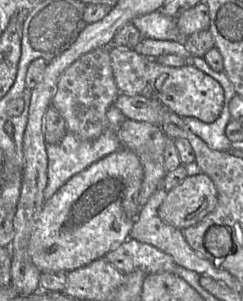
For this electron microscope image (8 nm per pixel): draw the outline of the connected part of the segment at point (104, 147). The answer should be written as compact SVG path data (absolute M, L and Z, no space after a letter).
M114 105L108 109L106 116L108 120L108 127L96 140L82 140L67 131L59 143L45 144L48 157L48 181L44 190L45 201L49 200L71 177L121 148L121 143L117 138L117 131L126 118Z

